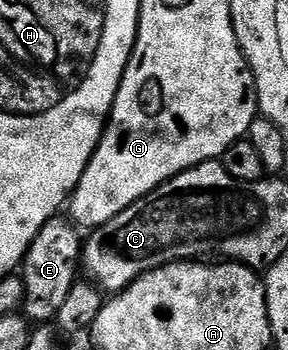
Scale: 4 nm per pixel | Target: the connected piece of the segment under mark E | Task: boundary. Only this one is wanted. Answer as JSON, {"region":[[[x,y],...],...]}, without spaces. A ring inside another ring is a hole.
{"region":[[[57,216],[50,219],[31,242],[20,265],[22,314],[29,323],[46,324],[53,321],[61,304],[68,298],[68,291],[76,283],[78,261],[81,259],[82,238],[78,235],[79,231],[65,217]]]}

